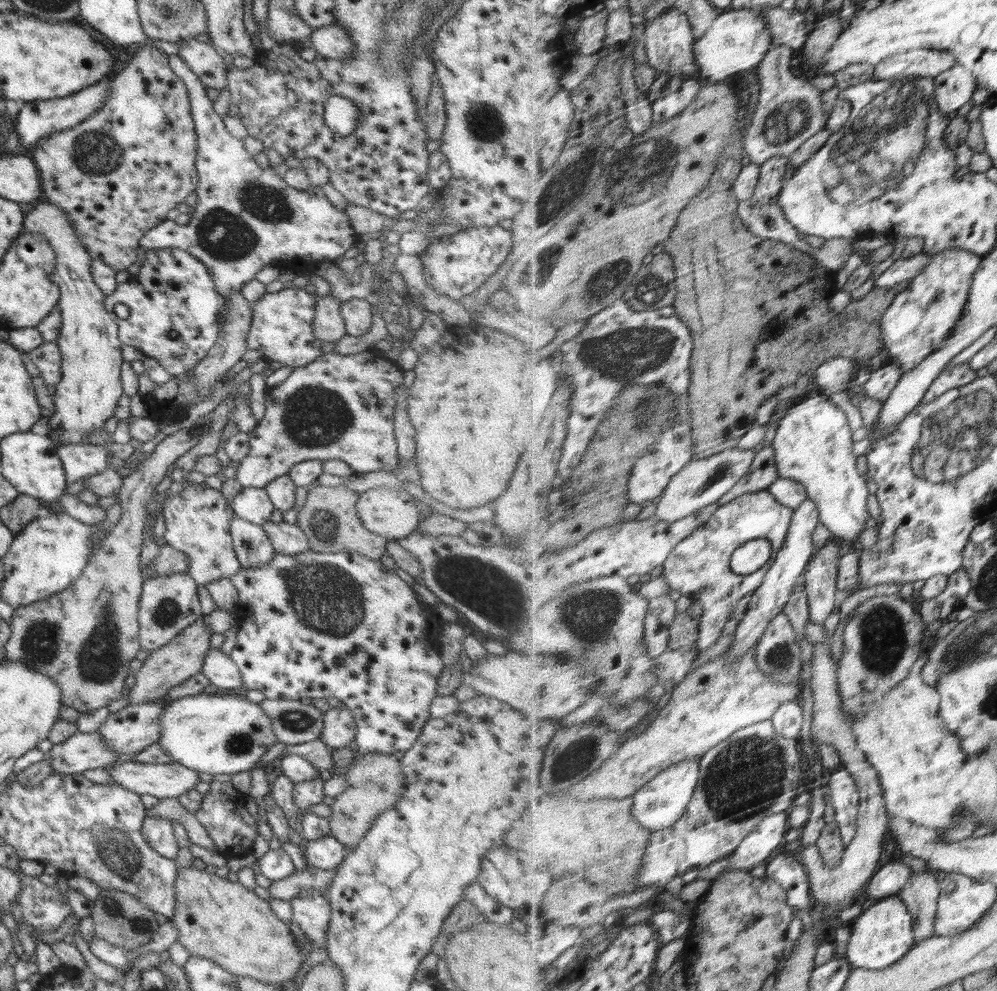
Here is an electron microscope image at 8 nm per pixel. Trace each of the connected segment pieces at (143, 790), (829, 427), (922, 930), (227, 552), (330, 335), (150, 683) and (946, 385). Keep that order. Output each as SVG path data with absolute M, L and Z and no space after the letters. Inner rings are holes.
M127 761L108 767L117 784L136 794L150 794L158 799L178 798L196 787L198 772L178 763L141 763Z
M817 385L789 409L780 421L778 434L772 443L781 476L806 485L809 498L818 505L821 524L834 532L845 549L861 549L858 542L870 518L868 498L872 492L863 473L858 470L858 456L854 452L856 442L846 412L831 402L825 390Z
M929 870L916 872L908 884L903 886L899 896L913 912L917 940L928 940L936 936L935 926L941 897L941 882L938 881L935 872Z
M205 483L187 486L182 492L167 497L162 516L166 526L165 544L188 557L188 573L198 587L206 587L218 579L229 579L241 569L229 533L235 512L221 491L207 487Z
M331 295L315 303L315 317L312 323L314 336L321 342L336 342L347 336L345 322L340 312L340 301Z
M204 618L188 626L182 634L170 640L168 645L162 646L146 655L143 655L134 669L137 681L134 687L126 691L131 704L165 701L170 688L182 684L203 668L203 661L210 650L212 631L204 625Z
M969 362L955 365L949 369L942 371L942 374L934 380L934 384L930 386L928 394L924 396L924 400L920 402L920 405L925 405L934 401L938 397L941 397L949 390L954 388L961 388L975 382L978 378L978 371L969 367Z

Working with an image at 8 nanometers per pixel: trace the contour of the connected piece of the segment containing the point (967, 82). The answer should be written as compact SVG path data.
M958 64L937 76L935 82L936 102L944 114L964 108L974 98L979 87L974 73L968 67Z

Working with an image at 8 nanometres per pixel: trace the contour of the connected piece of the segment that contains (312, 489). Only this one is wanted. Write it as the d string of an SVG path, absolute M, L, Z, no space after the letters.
M312 484L308 487L307 501L297 513L297 525L303 530L309 541L309 547L316 552L354 551L380 560L386 554L387 538L370 532L363 524L355 507L359 494L348 487L322 486Z

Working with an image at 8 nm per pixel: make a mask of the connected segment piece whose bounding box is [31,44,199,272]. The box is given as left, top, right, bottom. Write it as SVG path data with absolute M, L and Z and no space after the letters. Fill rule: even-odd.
M143 45L132 61L122 69L120 73L113 78L108 77L109 96L102 109L90 116L90 119L84 120L84 123L78 124L78 127L67 129L63 132L54 132L46 139L38 140L32 147L32 157L34 165L39 171L39 178L42 182L43 198L56 206L59 206L73 222L76 235L80 237L82 247L86 248L88 255L92 260L101 260L108 266L111 266L117 272L127 270L127 268L141 259L140 240L150 229L166 219L166 215L172 208L176 208L180 202L184 202L192 192L198 187L199 175L196 171L197 155L197 136L194 132L194 122L192 120L189 104L189 96L186 85L169 65L170 56L164 51L152 47L152 45Z

